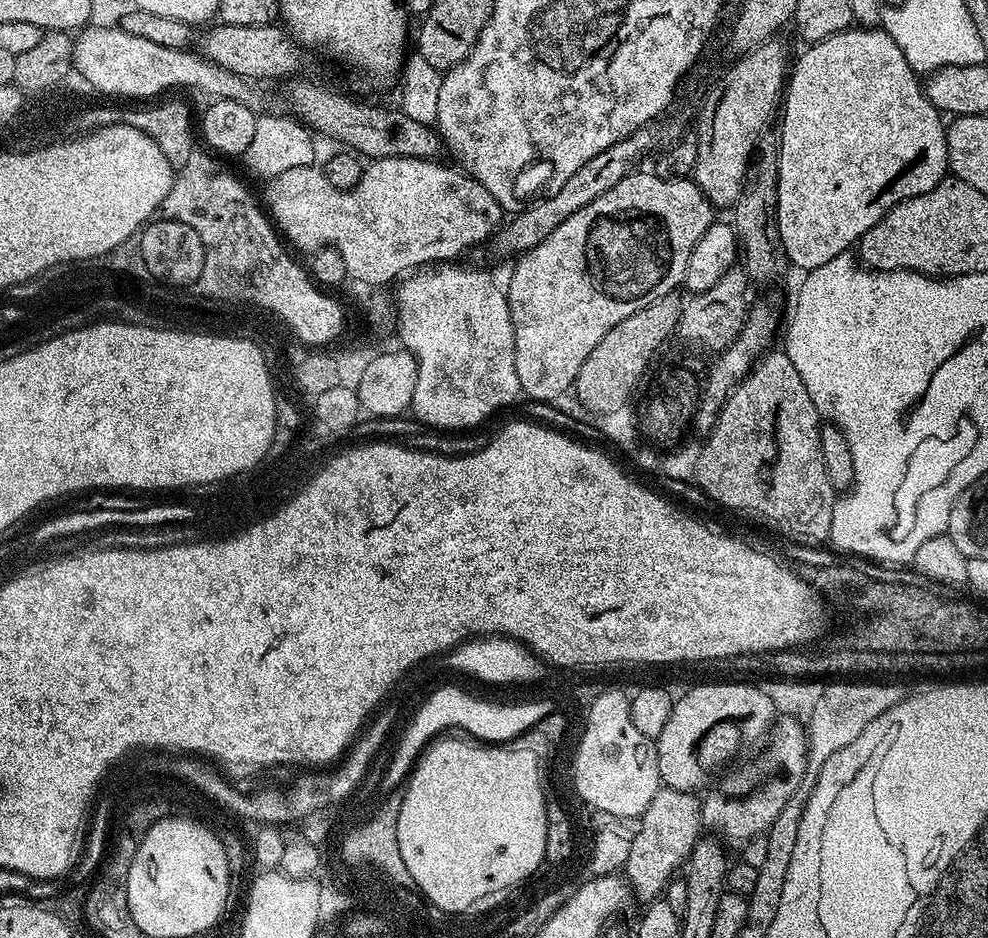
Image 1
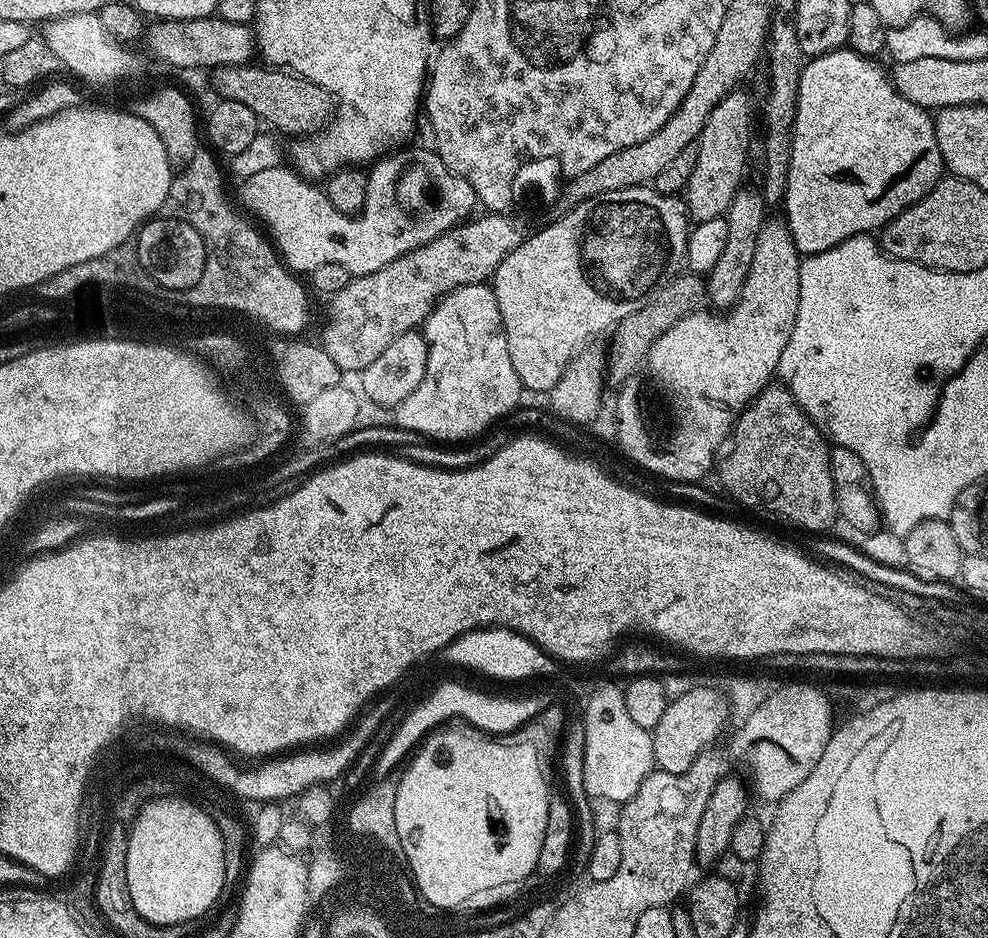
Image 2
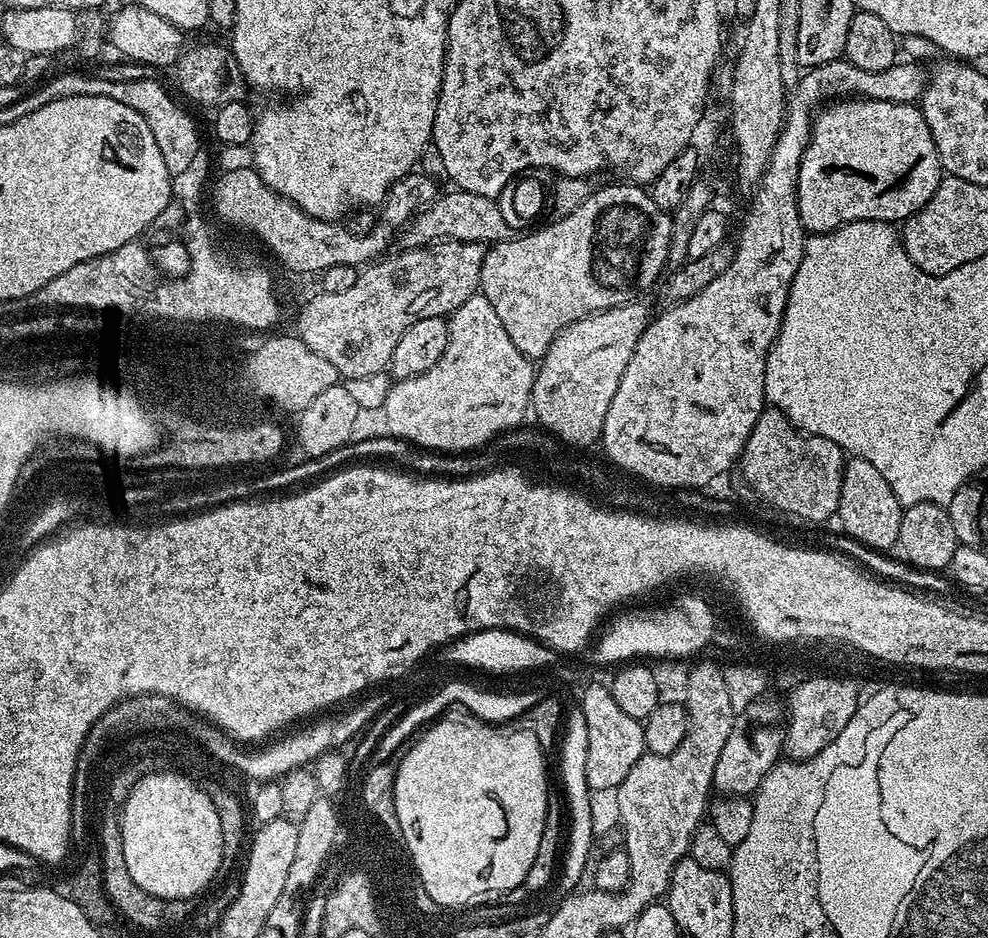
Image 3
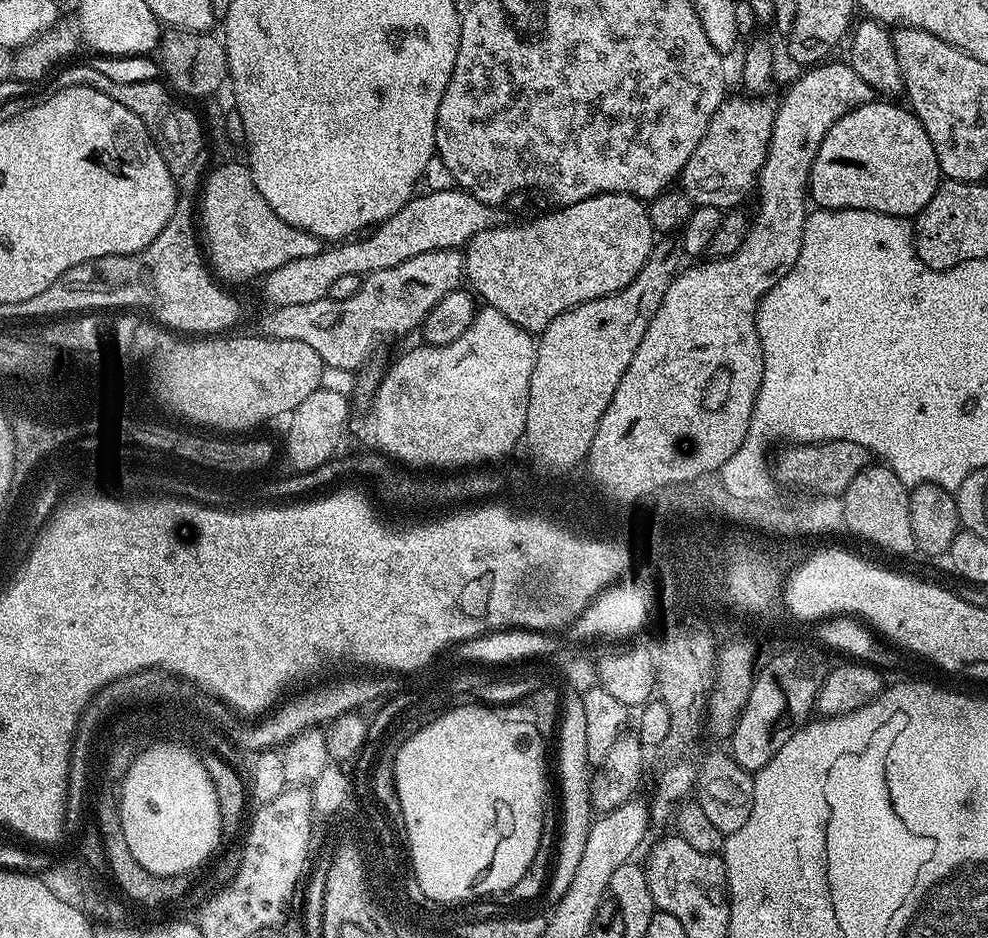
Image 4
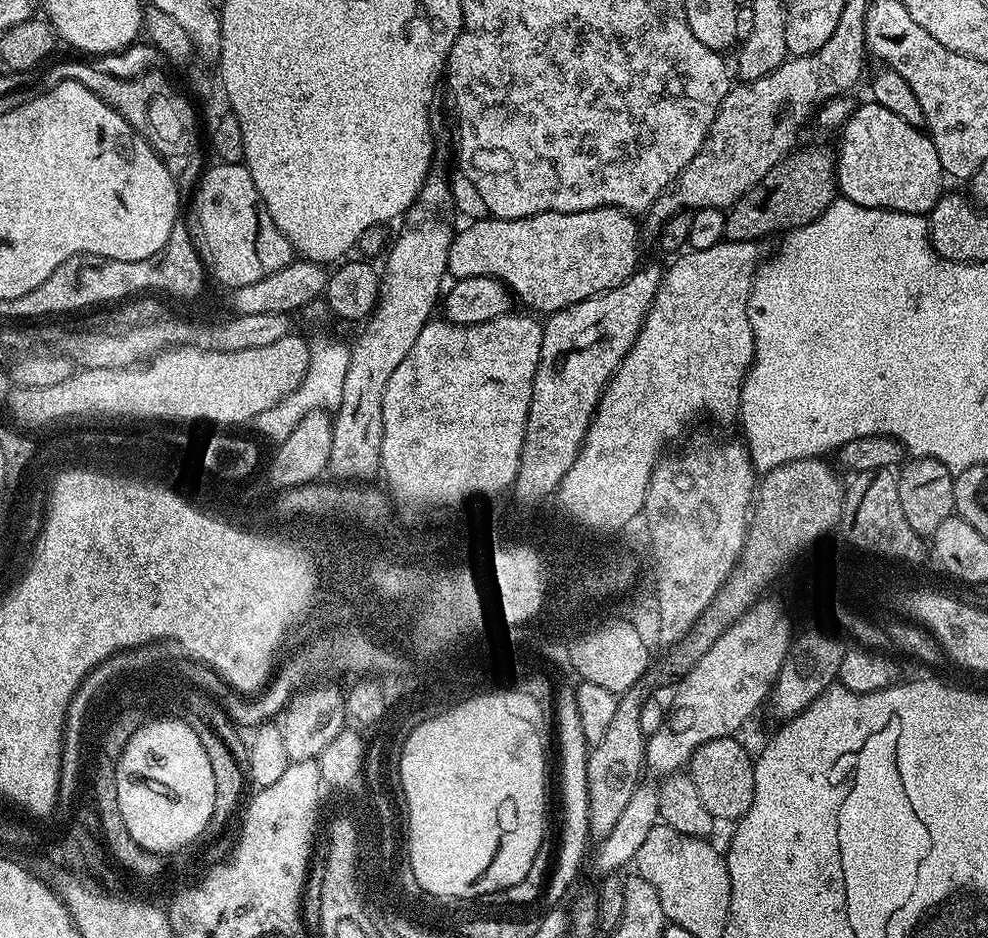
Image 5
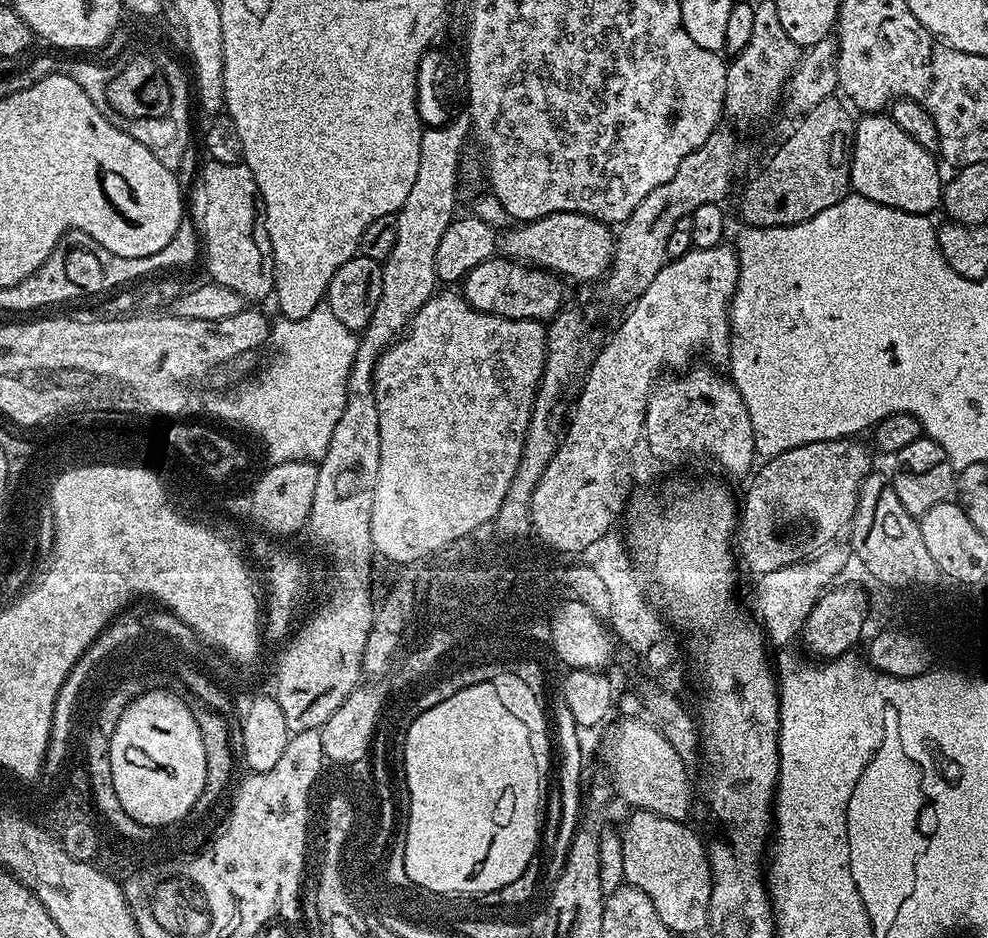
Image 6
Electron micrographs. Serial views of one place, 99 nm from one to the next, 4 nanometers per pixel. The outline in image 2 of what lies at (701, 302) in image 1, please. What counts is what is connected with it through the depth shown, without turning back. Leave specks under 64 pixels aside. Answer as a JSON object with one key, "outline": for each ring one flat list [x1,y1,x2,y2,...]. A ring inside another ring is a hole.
{"outline":[[742,186,730,202,726,222,726,247,718,262,706,273,706,300,713,309,727,310,738,302,746,286,746,274,750,274,750,262,754,262,754,246,758,246,758,234,766,223,766,205,759,187]]}

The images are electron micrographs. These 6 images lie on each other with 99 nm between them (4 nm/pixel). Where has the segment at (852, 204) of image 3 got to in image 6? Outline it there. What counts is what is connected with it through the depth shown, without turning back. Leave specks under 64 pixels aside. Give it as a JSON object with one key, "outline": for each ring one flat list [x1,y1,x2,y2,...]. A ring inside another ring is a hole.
{"outline":[[864,114,856,120,856,135,852,138,852,165,850,166,851,191,862,198,870,198,870,202,878,202,882,206,897,208,903,212,913,212,919,216,932,214,942,204,941,165,936,165,937,157,926,151,914,138,908,137,888,114]]}

